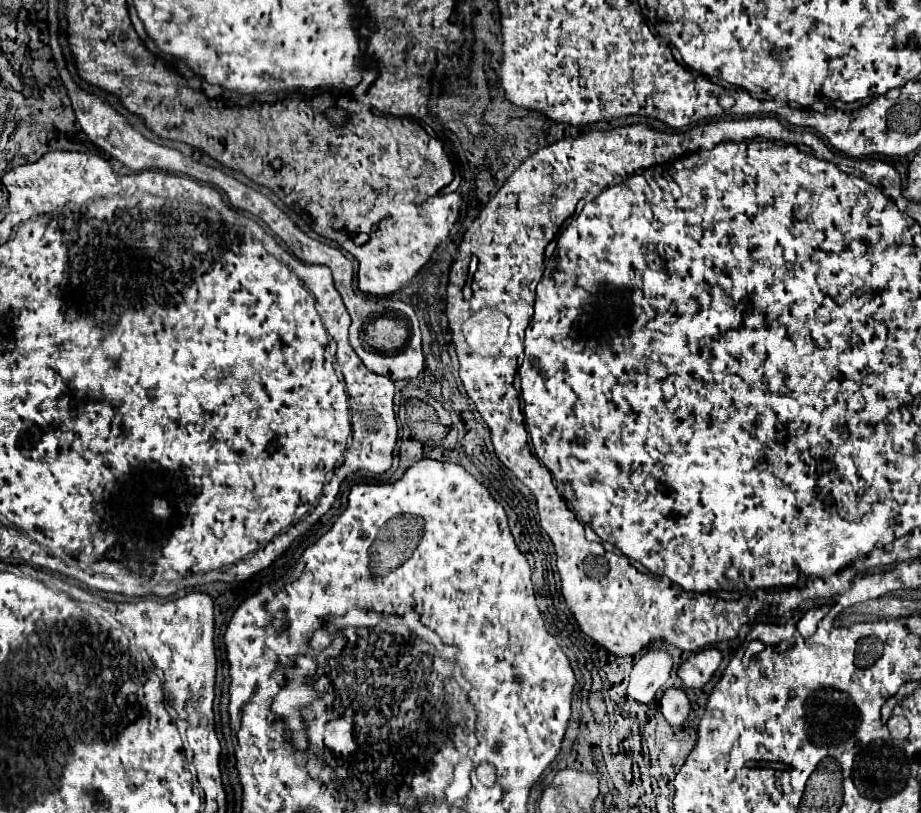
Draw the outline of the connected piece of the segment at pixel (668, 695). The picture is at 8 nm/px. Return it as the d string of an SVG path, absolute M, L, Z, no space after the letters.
M666 689L660 699L660 711L666 717L666 721L674 727L682 725L690 711L690 701L682 689Z

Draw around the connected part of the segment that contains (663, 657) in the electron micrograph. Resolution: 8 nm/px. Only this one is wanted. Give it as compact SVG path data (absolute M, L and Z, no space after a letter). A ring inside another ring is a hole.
M666 651L644 653L630 673L628 695L638 703L650 703L658 689L668 681L672 671L672 657Z

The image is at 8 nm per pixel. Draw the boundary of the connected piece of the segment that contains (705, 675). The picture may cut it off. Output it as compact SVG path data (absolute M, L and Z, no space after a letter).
M714 647L702 649L692 657L688 657L686 661L682 661L682 665L678 667L678 677L686 687L702 687L712 679L720 661L722 653L718 649Z

